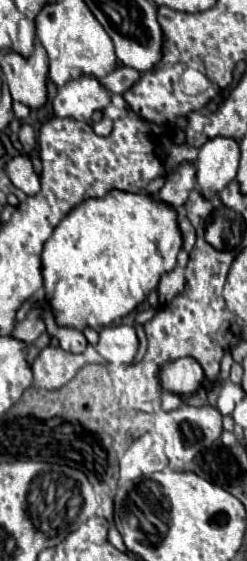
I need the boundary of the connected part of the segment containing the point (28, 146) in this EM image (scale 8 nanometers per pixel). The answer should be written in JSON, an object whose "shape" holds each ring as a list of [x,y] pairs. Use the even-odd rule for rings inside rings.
{"shape":[[[21,125],[21,129],[19,129],[19,141],[23,143],[23,149],[29,153],[33,147],[35,147],[35,143],[37,143],[37,137],[35,137],[35,131],[33,131],[33,127],[31,125]]]}

